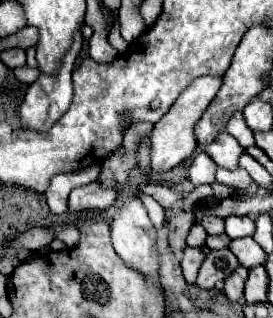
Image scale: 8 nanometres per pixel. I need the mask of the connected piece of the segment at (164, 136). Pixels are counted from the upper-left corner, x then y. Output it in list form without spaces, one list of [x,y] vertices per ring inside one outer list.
[[[200,76],[200,78],[192,80],[190,86],[170,106],[170,110],[154,124],[154,128],[152,128],[150,136],[148,136],[150,170],[152,172],[168,172],[168,170],[182,164],[186,158],[190,158],[194,154],[196,138],[192,136],[192,130],[194,130],[200,114],[206,110],[206,106],[216,96],[220,84],[222,84],[222,78],[212,78],[212,76]]]

